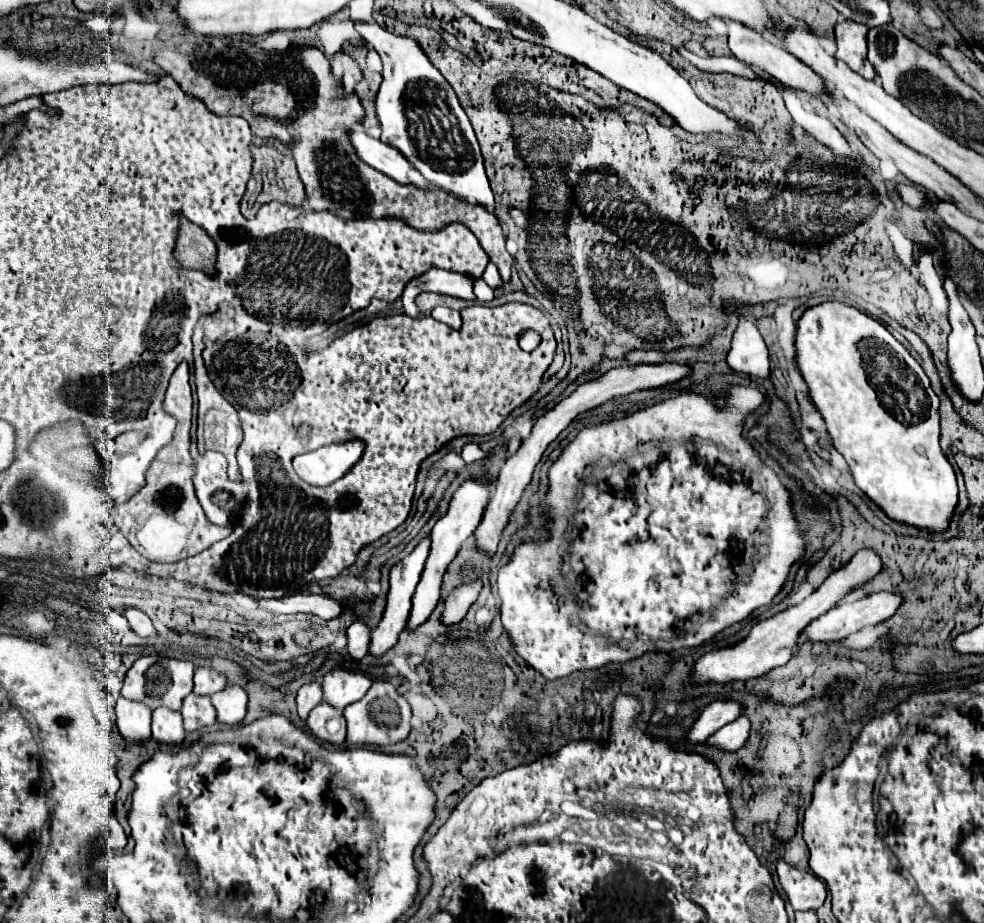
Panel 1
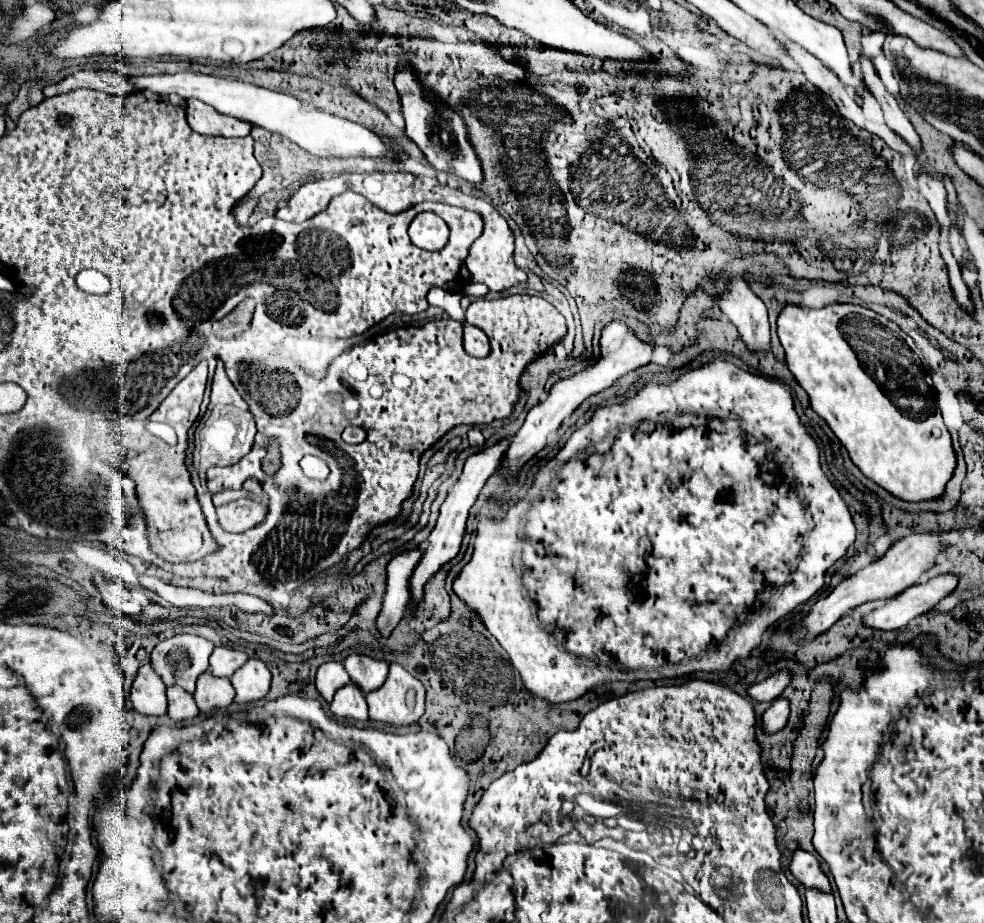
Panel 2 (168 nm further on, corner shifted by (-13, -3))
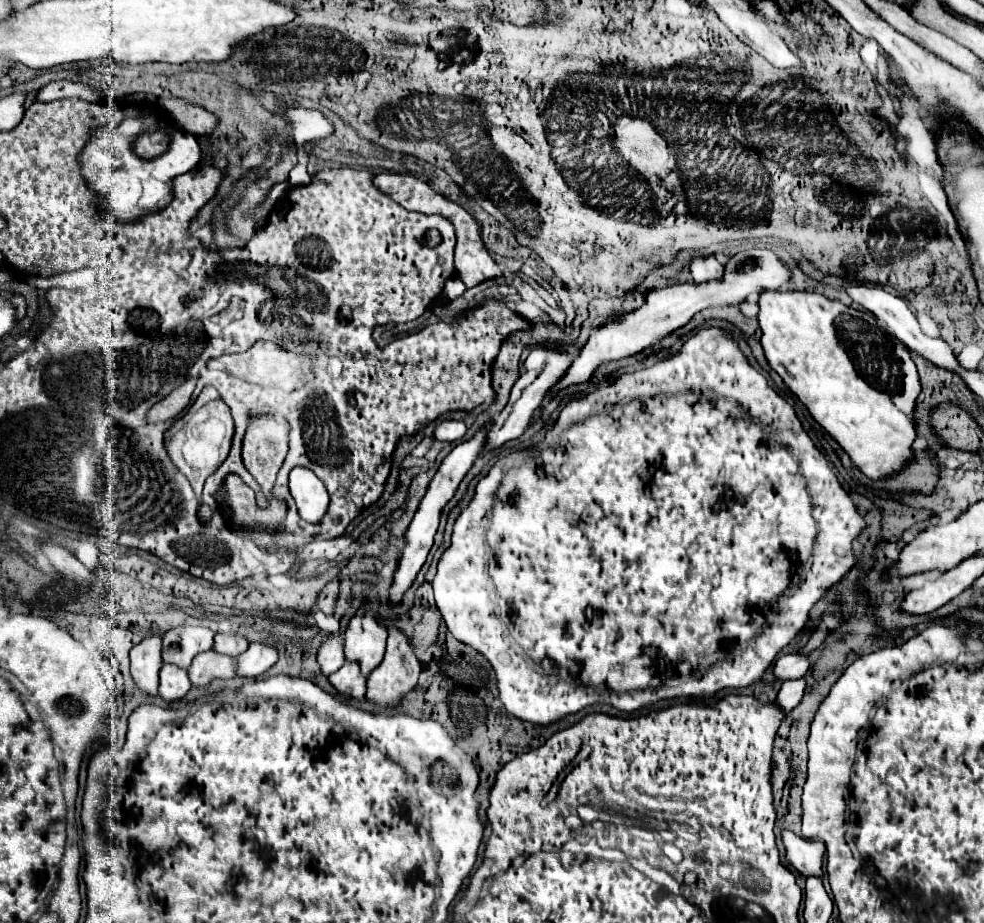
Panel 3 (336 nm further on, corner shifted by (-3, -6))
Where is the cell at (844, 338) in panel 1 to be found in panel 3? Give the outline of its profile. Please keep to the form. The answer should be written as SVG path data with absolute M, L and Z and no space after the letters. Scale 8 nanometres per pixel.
M761 291L757 319L763 333L763 353L773 371L777 371L815 421L827 429L869 479L897 473L911 461L911 443L915 441L915 399L921 391L919 375L905 345L899 339L889 337L871 313L847 307L841 301L831 301L815 291Z

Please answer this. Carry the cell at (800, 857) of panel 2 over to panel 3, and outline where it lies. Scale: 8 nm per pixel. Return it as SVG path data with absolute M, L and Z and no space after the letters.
M783 831L783 843L787 849L787 861L791 869L795 869L797 873L805 877L821 875L825 843L803 839L801 835L795 835L793 831Z

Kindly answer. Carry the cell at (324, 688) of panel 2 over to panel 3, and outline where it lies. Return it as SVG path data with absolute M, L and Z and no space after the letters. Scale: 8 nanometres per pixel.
M345 633L341 635L329 635L321 647L319 647L319 665L321 671L325 675L331 675L333 671L337 671L337 667L341 667L341 663L345 663L345 653L343 653L343 641L345 641Z

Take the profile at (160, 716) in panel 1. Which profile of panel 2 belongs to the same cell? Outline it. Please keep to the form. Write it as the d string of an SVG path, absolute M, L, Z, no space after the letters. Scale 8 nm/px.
M169 688L167 690L167 700L169 700L167 714L173 722L193 720L199 714L193 696L189 692L183 692L181 688Z

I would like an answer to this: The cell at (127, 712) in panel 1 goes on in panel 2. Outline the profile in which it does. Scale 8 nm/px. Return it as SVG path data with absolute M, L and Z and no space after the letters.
M149 664L141 666L131 688L133 710L143 716L157 716L157 718L163 716L167 712L165 690L167 688L159 680L159 676L151 672L151 666Z

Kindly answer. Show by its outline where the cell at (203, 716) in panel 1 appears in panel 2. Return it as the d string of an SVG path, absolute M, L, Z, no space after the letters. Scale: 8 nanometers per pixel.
M207 670L205 676L199 676L197 680L197 690L193 694L199 712L207 714L207 712L225 712L227 706L233 702L235 690L231 688L229 680L223 678L213 678L211 672Z

